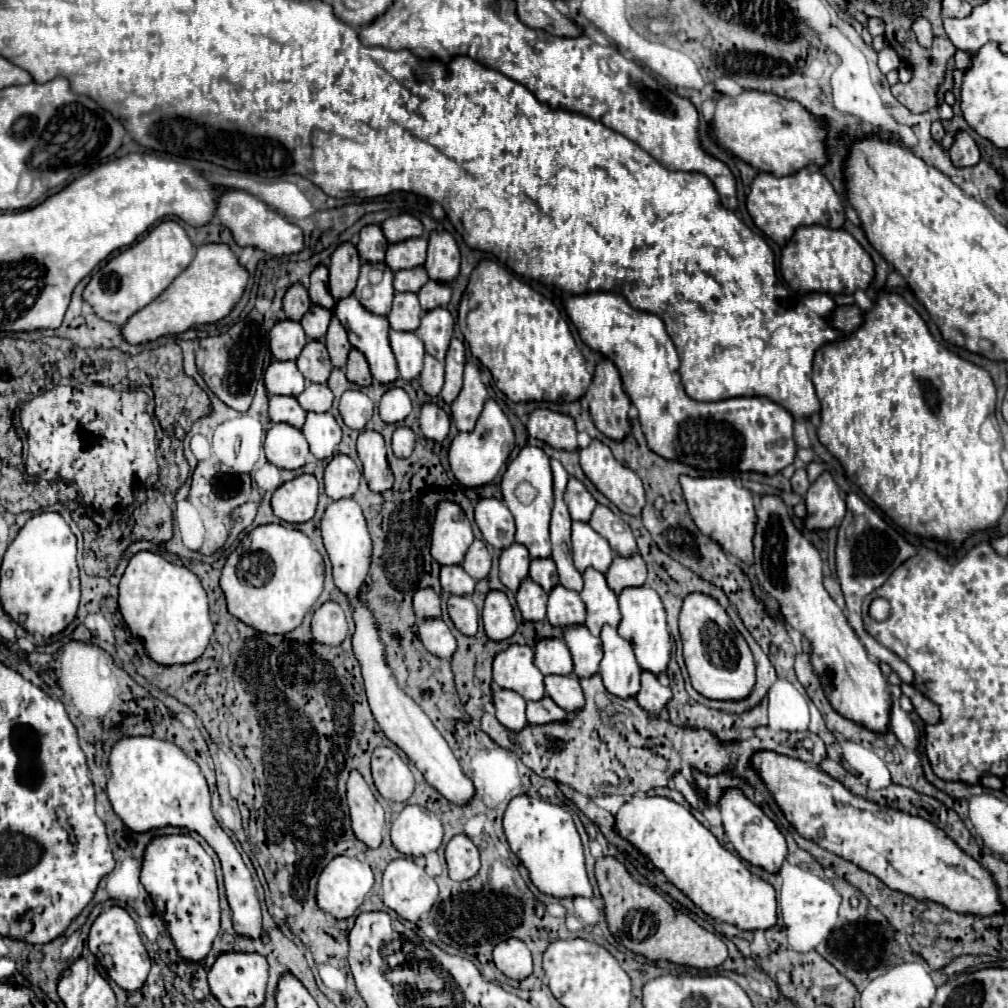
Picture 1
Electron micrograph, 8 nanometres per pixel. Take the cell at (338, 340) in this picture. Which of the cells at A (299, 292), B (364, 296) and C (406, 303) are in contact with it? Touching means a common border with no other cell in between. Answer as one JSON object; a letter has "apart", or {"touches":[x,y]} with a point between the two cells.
{"A":"apart","B":"apart","C":"apart"}

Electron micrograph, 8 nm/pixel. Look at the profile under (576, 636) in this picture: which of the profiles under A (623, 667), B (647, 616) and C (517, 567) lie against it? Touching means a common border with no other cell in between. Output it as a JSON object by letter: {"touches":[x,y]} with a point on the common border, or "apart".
{"A":{"touches":[602,653]},"B":"apart","C":"apart"}

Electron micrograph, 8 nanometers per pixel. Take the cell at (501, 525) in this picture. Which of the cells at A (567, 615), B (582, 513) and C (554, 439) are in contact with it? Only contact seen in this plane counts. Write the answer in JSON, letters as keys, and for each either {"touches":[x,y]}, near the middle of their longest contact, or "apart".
{"A":"apart","B":"apart","C":"apart"}

